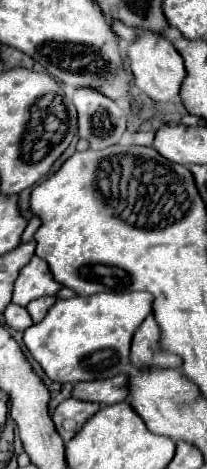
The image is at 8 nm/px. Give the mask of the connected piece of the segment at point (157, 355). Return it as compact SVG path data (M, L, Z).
M149 314L141 326L137 328L133 342L131 342L131 364L139 366L139 368L179 368L181 366L181 358L165 352L161 348L161 332L159 326L153 318L153 314Z

